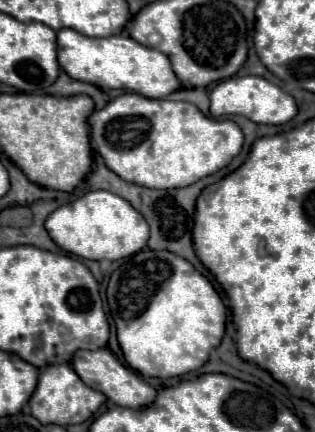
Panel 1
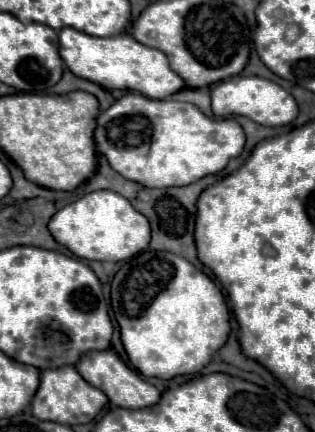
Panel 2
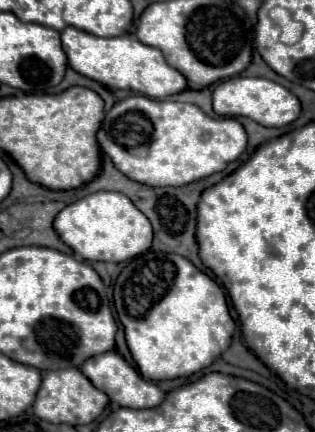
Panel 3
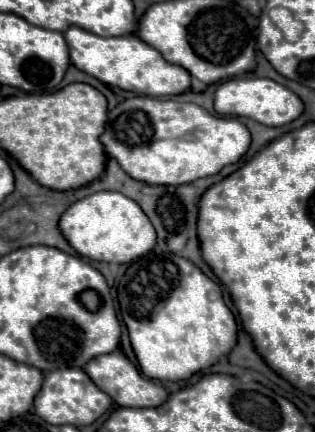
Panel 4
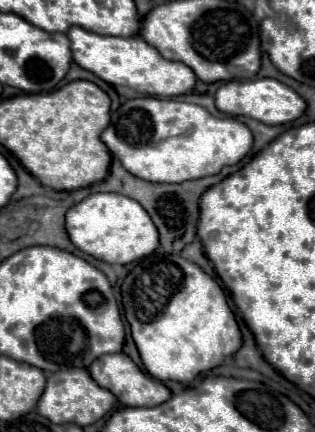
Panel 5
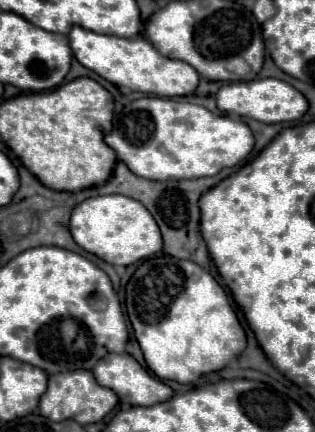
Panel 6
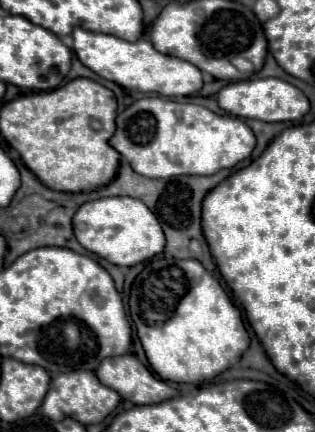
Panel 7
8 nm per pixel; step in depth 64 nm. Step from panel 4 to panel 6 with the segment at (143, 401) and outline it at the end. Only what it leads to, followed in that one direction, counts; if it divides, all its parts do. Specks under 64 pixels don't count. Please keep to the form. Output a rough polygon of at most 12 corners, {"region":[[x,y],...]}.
{"region":[[108,354],[92,370],[132,406],[172,398],[172,388],[130,354]]}

